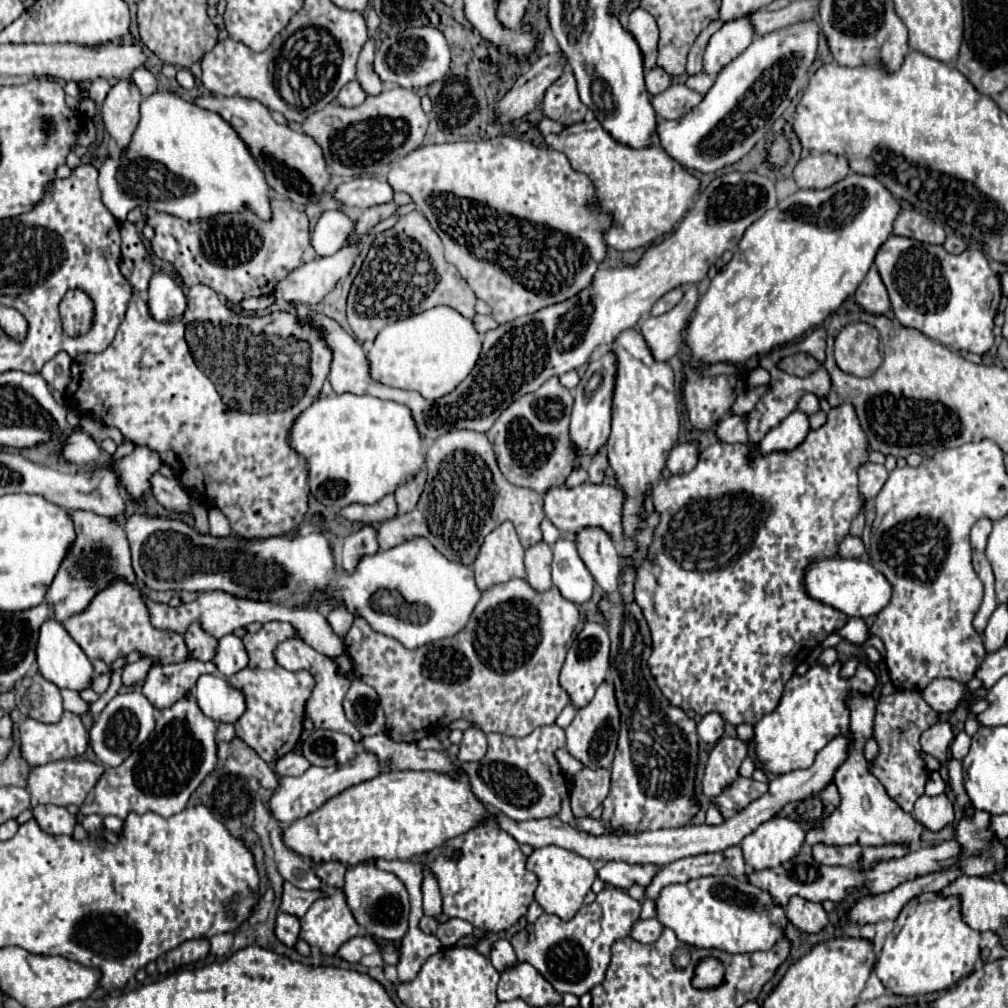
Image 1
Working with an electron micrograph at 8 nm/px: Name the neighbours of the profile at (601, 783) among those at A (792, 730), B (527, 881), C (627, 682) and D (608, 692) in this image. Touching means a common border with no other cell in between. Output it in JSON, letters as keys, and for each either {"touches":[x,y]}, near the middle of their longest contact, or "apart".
{"A":"apart","B":"apart","C":{"touches":[610,786]},"D":{"touches":[598,768]}}

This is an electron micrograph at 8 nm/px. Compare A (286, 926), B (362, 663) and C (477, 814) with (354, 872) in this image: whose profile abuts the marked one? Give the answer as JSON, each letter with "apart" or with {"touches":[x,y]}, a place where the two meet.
{"A":"apart","B":"apart","C":{"touches":[360,863]}}

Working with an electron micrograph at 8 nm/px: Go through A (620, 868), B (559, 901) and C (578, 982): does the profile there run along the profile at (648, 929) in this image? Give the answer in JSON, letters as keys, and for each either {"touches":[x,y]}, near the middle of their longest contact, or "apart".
{"A":"apart","B":"apart","C":{"touches":[633,925]}}

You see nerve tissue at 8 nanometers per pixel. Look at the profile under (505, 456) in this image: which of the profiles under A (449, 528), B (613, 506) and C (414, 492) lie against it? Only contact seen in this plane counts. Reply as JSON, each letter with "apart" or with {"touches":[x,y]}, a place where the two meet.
{"A":{"touches":[502,472]},"B":{"touches":[553,486]},"C":"apart"}

